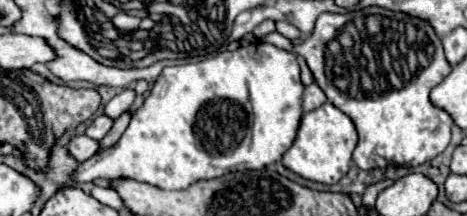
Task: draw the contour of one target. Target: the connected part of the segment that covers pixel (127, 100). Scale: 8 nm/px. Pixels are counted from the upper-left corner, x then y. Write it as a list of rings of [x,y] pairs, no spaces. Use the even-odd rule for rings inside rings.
[[[130,88],[122,90],[118,96],[114,96],[114,98],[106,104],[104,114],[108,114],[110,118],[114,118],[114,120],[116,120],[124,110],[128,110],[128,108],[132,106],[134,98],[136,98],[136,92],[134,92],[134,90],[130,90]]]

